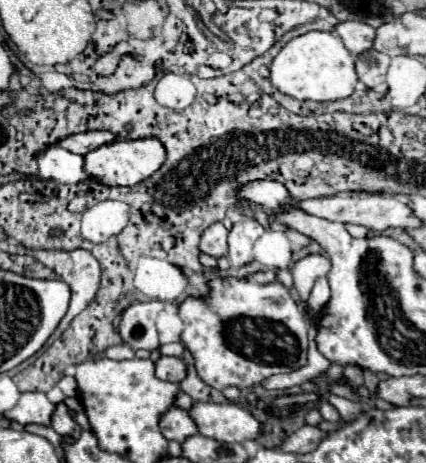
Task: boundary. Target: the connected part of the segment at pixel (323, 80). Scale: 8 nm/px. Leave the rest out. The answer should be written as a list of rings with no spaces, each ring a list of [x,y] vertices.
[[[308,31],[300,37],[290,39],[272,59],[268,79],[284,95],[320,103],[348,97],[358,83],[354,57],[344,47],[340,37],[330,31]]]

